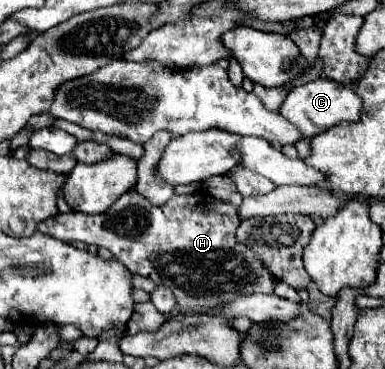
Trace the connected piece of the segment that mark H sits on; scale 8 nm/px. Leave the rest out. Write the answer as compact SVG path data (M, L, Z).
M134 189L124 193L108 211L100 215L84 215L84 213L58 213L38 225L38 231L56 237L66 243L82 241L86 245L96 245L112 251L112 255L130 271L142 277L152 279L156 285L166 285L174 291L180 307L196 307L196 311L208 311L208 307L216 307L216 303L228 303L240 293L272 293L276 281L270 271L244 247L236 243L236 229L240 219L236 215L234 205L224 203L208 195L206 191L194 195L174 195L172 203L164 207L150 207L150 203Z

